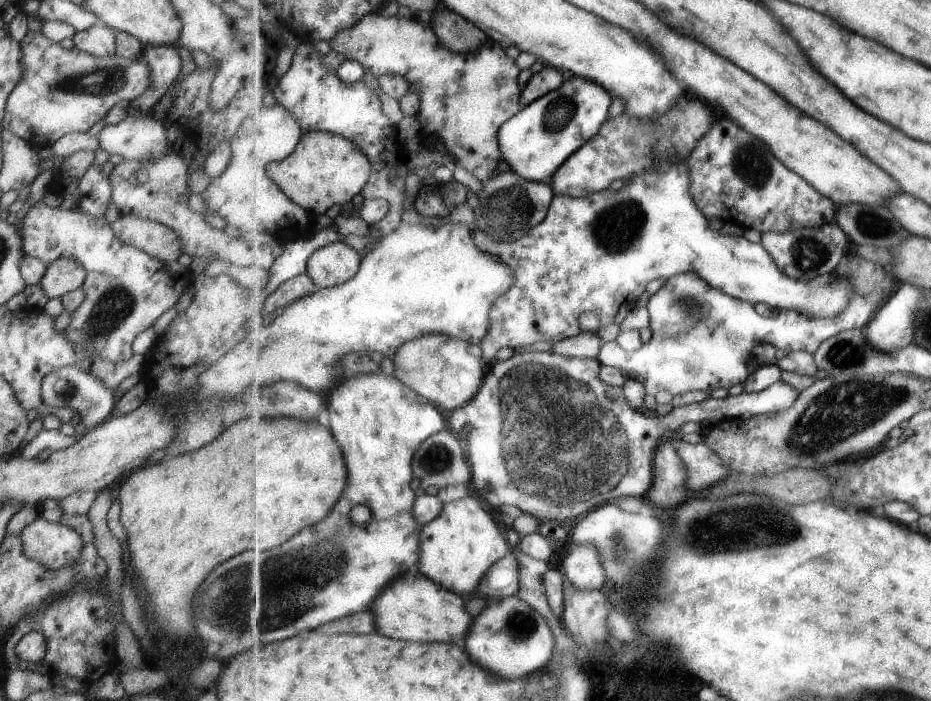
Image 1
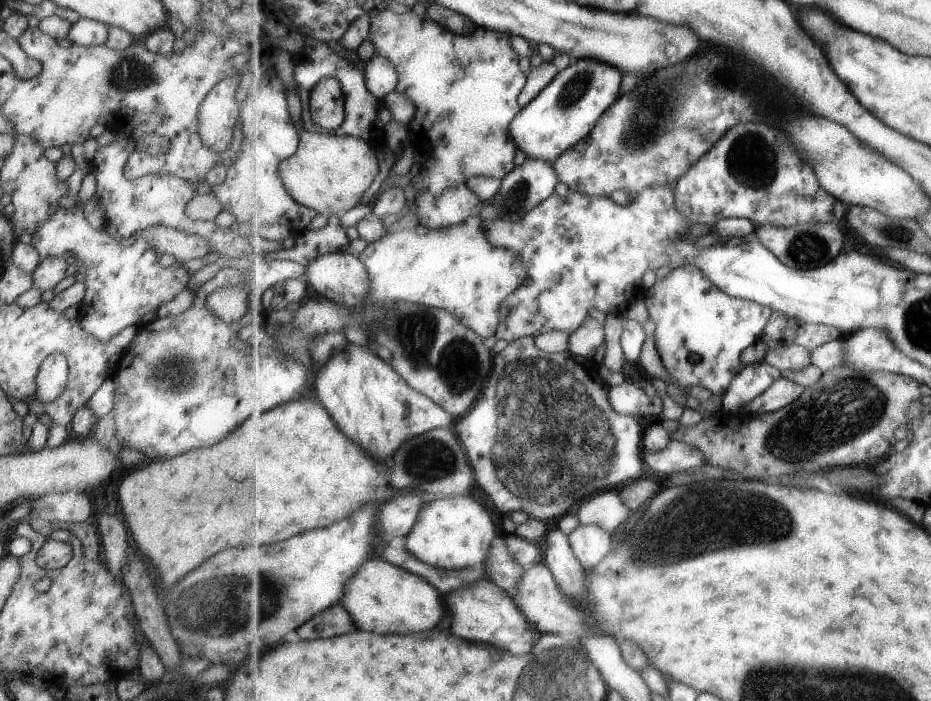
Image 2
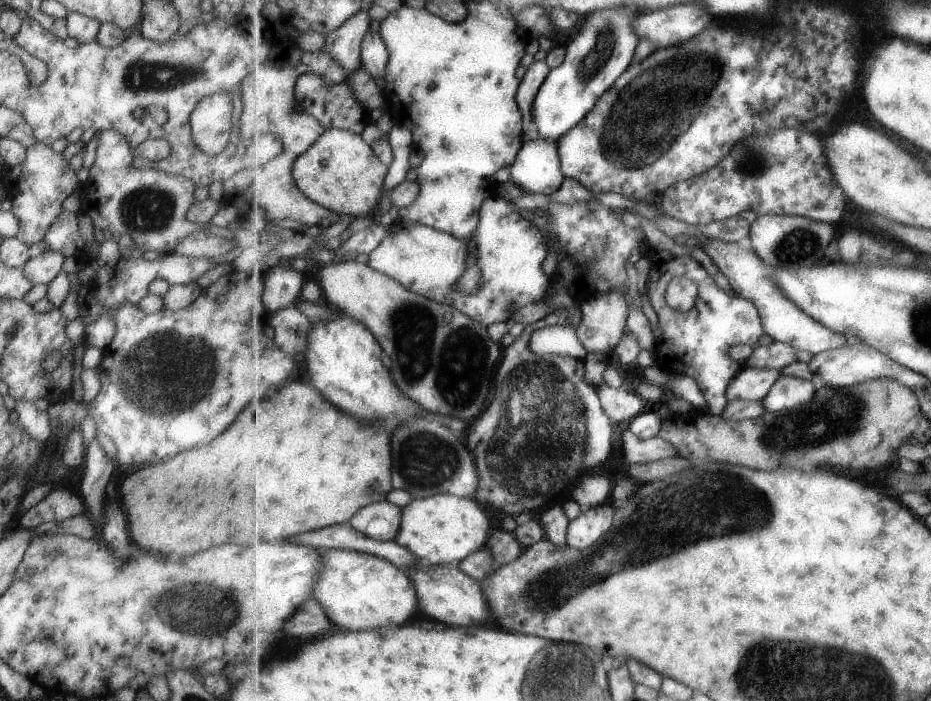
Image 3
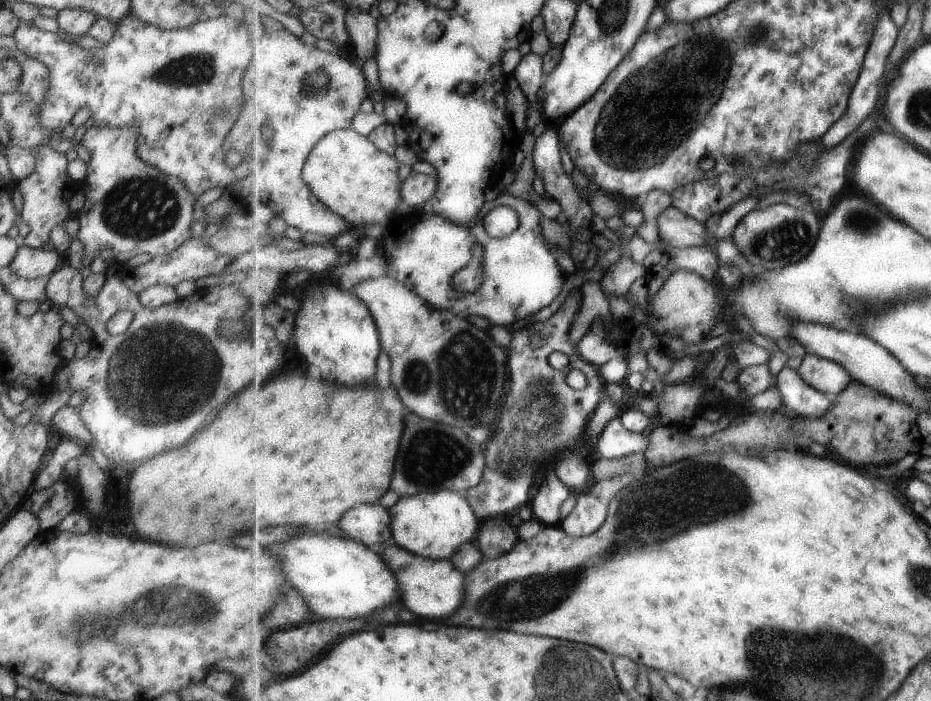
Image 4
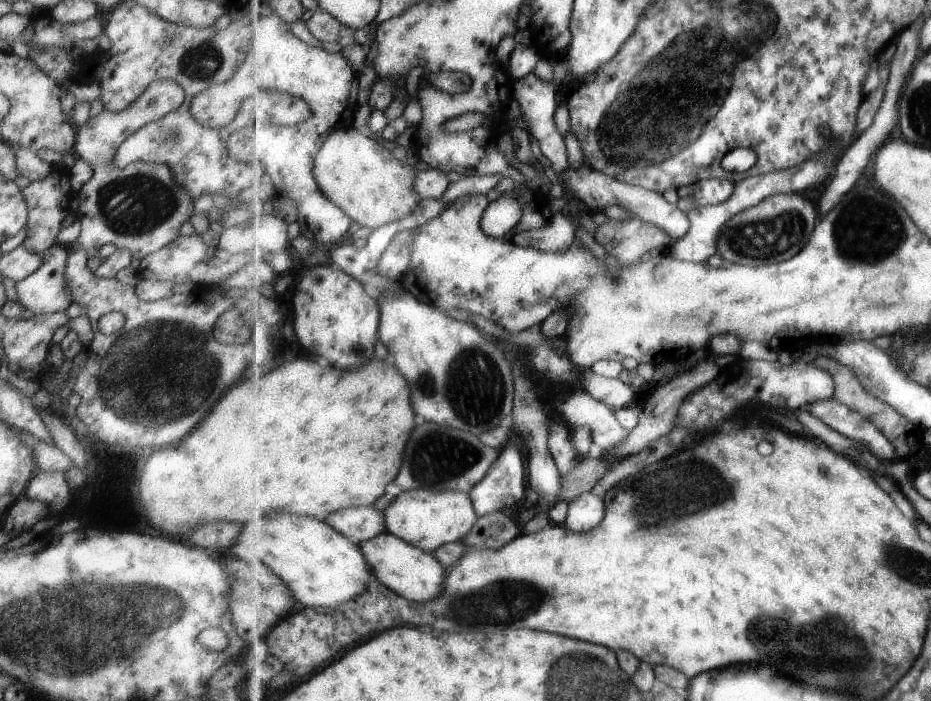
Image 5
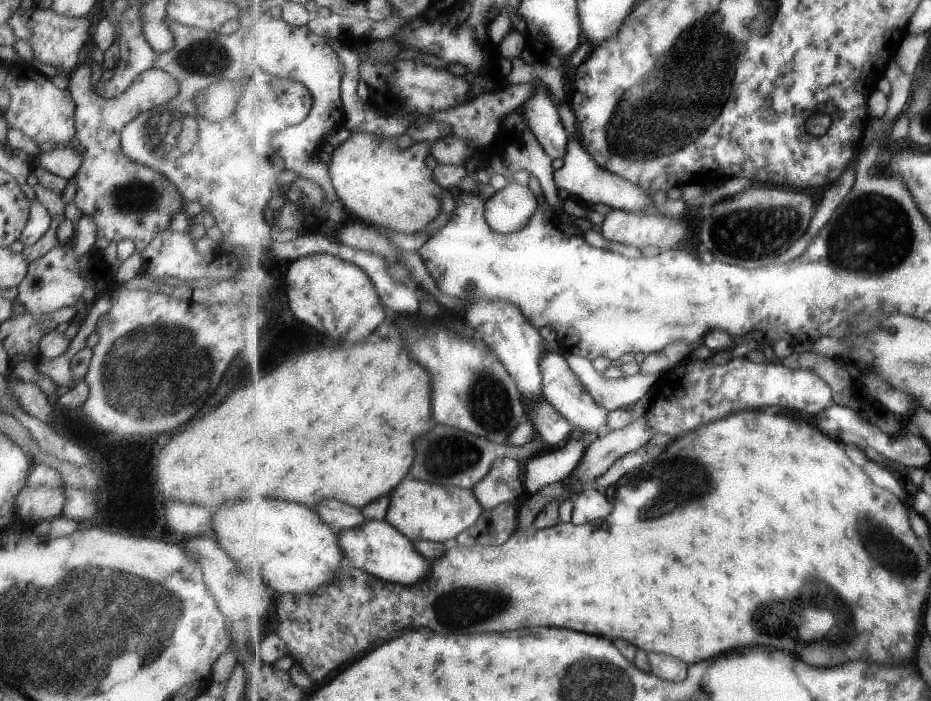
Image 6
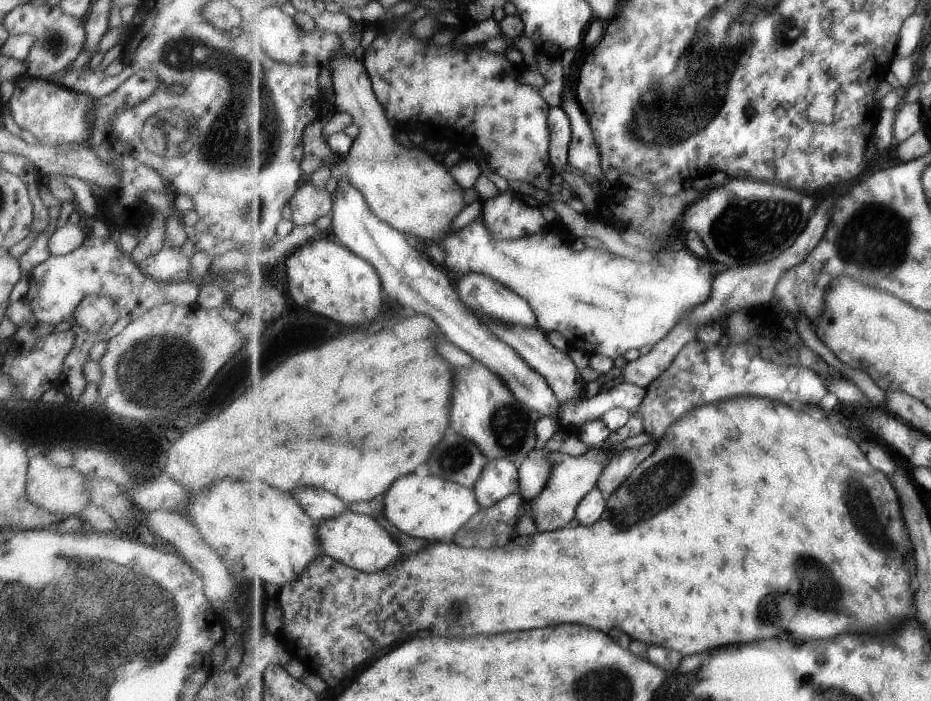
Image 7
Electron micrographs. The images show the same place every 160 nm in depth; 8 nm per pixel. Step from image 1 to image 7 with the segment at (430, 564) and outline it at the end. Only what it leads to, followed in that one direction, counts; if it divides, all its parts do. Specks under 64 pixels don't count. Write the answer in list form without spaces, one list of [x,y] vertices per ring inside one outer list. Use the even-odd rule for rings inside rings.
[[[423,470],[399,478],[383,498],[383,513],[399,531],[432,543],[453,542],[454,534],[481,509],[473,487]]]

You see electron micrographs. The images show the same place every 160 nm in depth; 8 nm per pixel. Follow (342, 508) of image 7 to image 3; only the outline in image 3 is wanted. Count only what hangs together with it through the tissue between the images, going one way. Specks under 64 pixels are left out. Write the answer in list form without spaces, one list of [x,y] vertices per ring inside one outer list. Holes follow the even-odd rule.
[[[387,500],[364,506],[349,524],[361,534],[378,541],[396,540],[402,523],[402,508]]]

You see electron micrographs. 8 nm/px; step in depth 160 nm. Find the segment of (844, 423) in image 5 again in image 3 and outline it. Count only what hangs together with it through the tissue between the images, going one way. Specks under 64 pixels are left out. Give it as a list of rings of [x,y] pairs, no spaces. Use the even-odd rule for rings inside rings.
[[[783,375],[762,400],[767,411],[777,412],[804,405],[812,400],[816,393],[816,384],[812,380]]]

